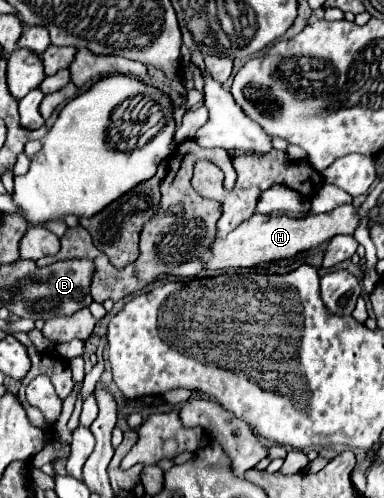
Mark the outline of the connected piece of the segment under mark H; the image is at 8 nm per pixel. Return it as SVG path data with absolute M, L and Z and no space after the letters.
M340 206L332 212L314 214L308 212L306 216L292 218L286 214L280 216L264 216L254 214L244 224L240 224L228 236L218 236L216 244L212 244L212 258L206 262L206 268L238 268L238 266L256 266L268 264L276 260L286 260L296 256L298 252L318 248L324 242L330 242L336 234L354 234L360 224L360 214L354 206Z

